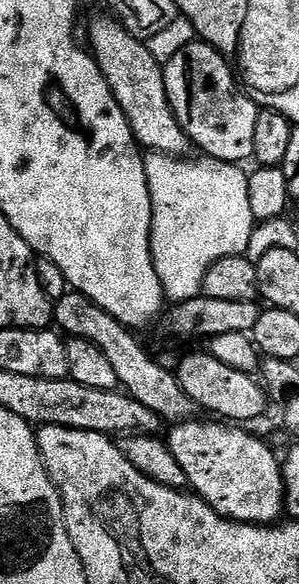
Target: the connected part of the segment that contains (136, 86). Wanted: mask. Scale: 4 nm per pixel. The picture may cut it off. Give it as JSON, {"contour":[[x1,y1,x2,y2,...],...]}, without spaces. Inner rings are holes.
{"contour":[[110,16,98,18,91,24,90,40,94,59,98,61,98,67,104,80,108,80,108,88,112,88,112,96,116,96,116,104,120,104,139,147,145,148,147,151,149,151,148,149,155,150,158,154,182,154,186,149,191,149,190,138,184,132,184,128,180,128,180,124,170,107,162,75,164,66,157,62,155,56,152,56,147,43,143,39,132,36,132,32,125,30,121,22]]}

